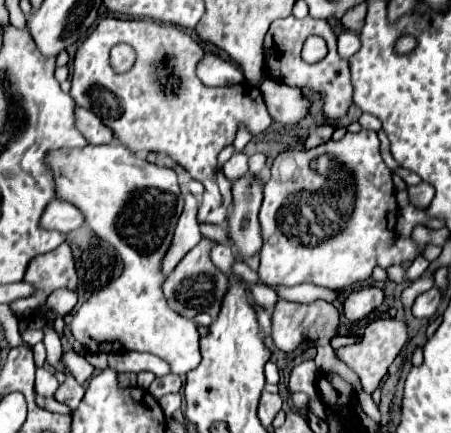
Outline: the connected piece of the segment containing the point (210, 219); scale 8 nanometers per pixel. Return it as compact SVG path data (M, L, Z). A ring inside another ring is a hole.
M103 17L97 27L87 35L87 39L77 47L73 59L73 79L71 79L71 97L77 107L93 111L107 127L117 135L117 141L131 151L157 151L175 159L183 169L191 173L193 179L205 185L203 203L199 207L199 221L205 225L227 225L231 213L231 181L217 165L217 155L229 143L233 143L239 123L245 123L253 135L265 131L271 125L271 115L267 113L265 101L257 87L235 85L235 87L207 87L197 77L197 65L205 57L203 43L189 35L179 25L159 23L151 19L117 19ZM127 43L135 49L135 63L129 71L117 73L111 67L109 53L115 45Z

